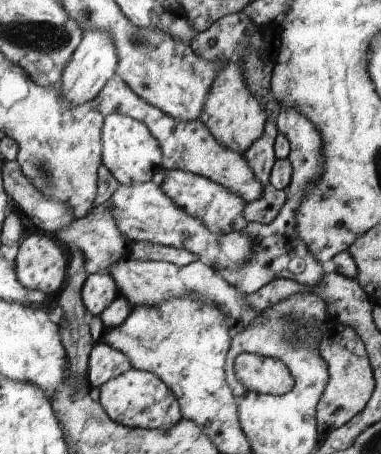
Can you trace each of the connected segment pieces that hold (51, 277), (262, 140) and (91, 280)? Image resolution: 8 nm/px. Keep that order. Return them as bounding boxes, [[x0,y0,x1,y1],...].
[[17,234,70,294],[243,121,279,189],[81,272,118,317]]

